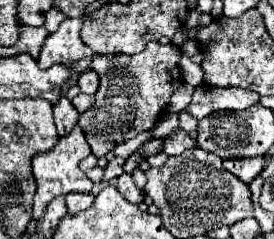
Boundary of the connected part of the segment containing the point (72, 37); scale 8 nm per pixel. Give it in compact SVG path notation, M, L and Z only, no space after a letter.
M83 16L81 18L67 18L65 22L61 22L61 26L57 28L57 32L49 34L41 56L37 60L39 68L51 68L53 64L65 64L71 66L73 62L81 60L81 58L93 58L95 52L85 46L79 38L81 26L83 26Z

